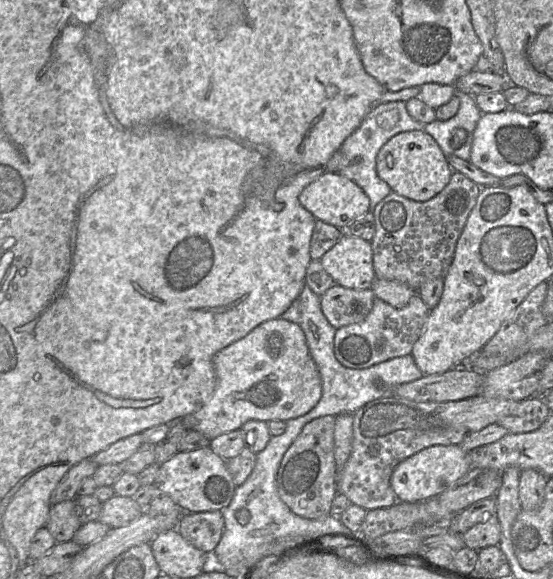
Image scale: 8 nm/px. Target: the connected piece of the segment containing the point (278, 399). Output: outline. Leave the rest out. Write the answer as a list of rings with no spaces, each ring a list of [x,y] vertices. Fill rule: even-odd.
[[[280,317],[267,320],[243,338],[231,343],[214,356],[216,387],[207,403],[182,421],[190,430],[198,431],[210,441],[214,438],[241,429],[249,420],[270,422],[288,421],[305,415],[319,402],[322,395],[322,380],[299,324]]]

